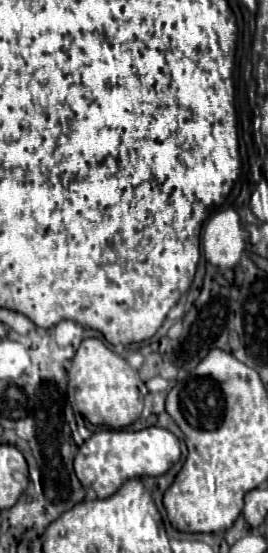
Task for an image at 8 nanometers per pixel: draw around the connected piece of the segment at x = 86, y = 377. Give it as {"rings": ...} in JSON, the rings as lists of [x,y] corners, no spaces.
{"rings":[[[85,338],[71,360],[68,374],[67,399],[73,410],[95,426],[125,428],[133,424],[143,410],[143,400],[137,388],[139,374],[99,338]]]}

